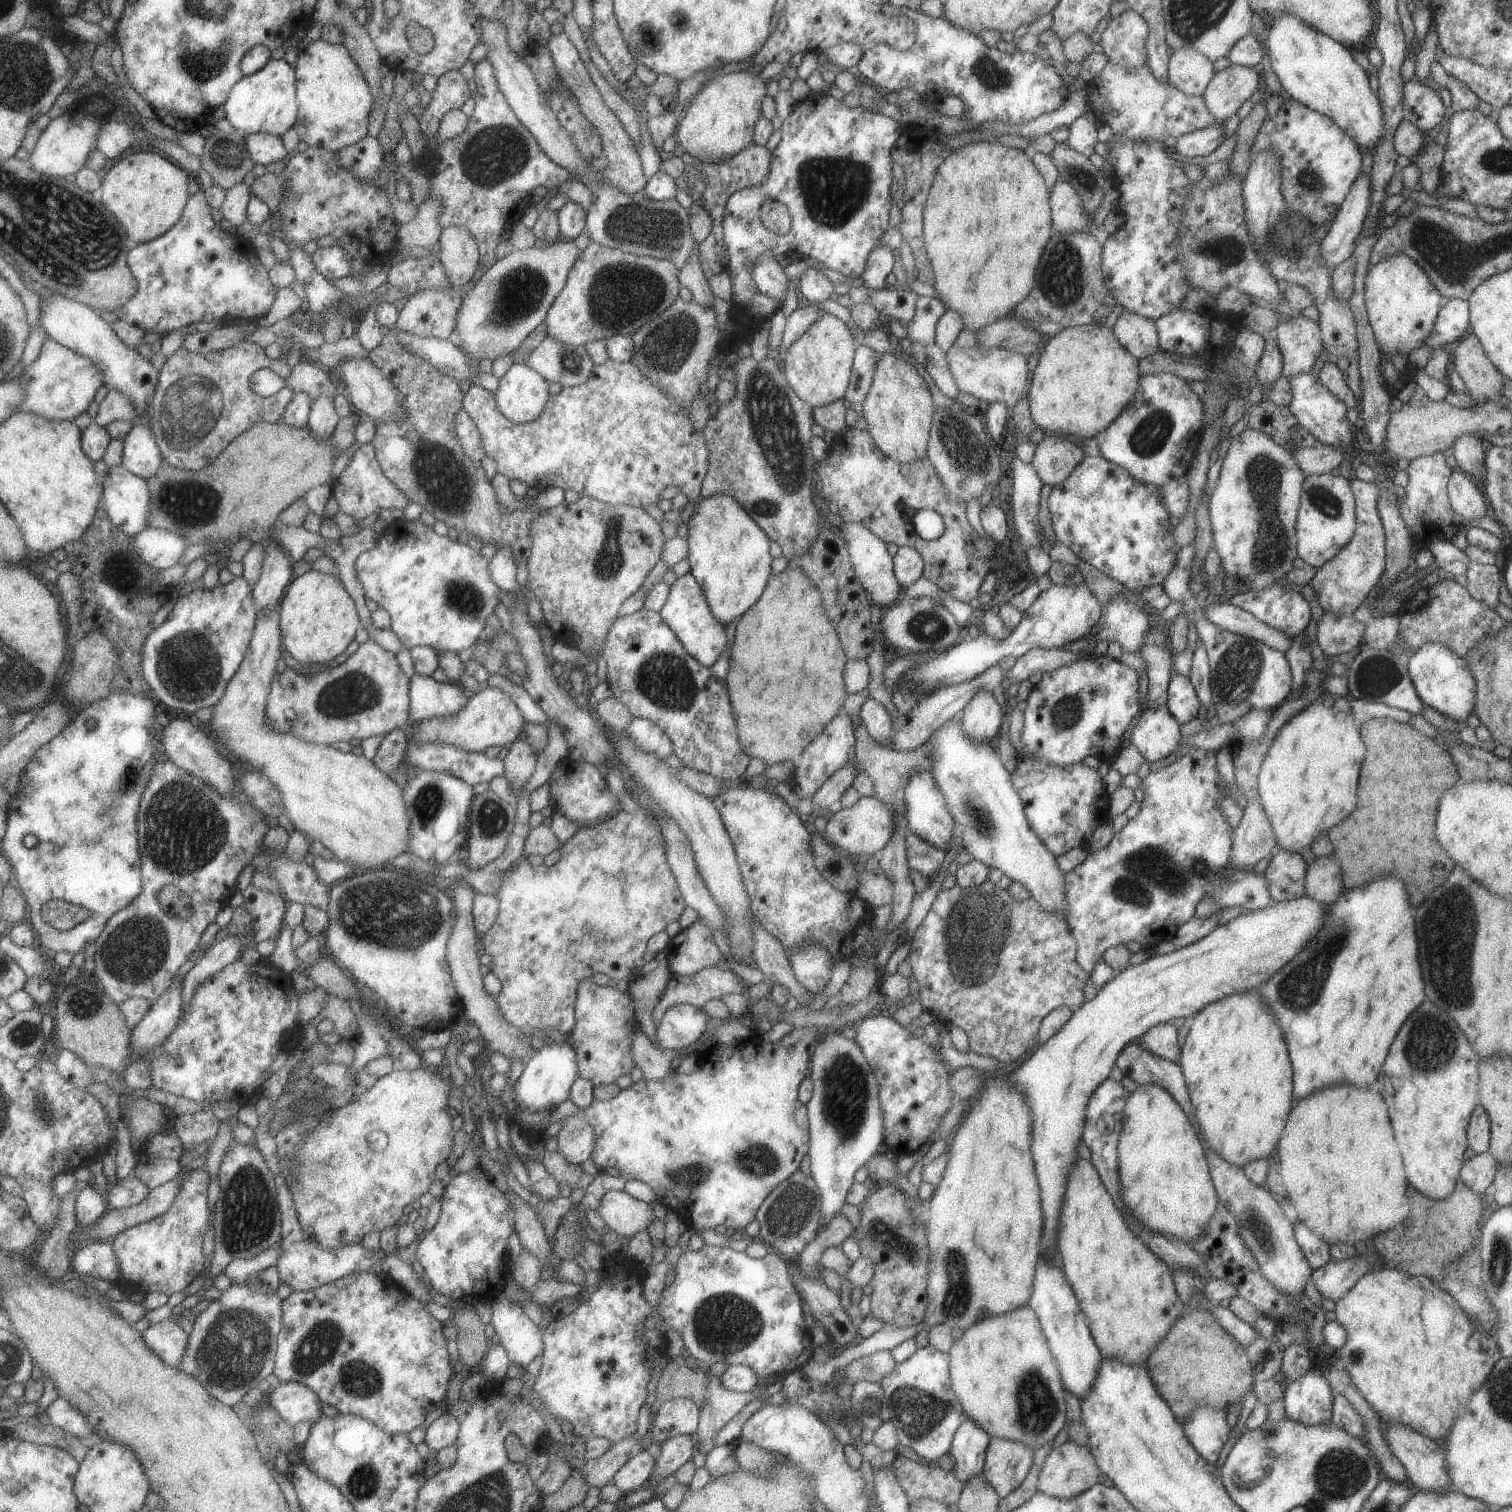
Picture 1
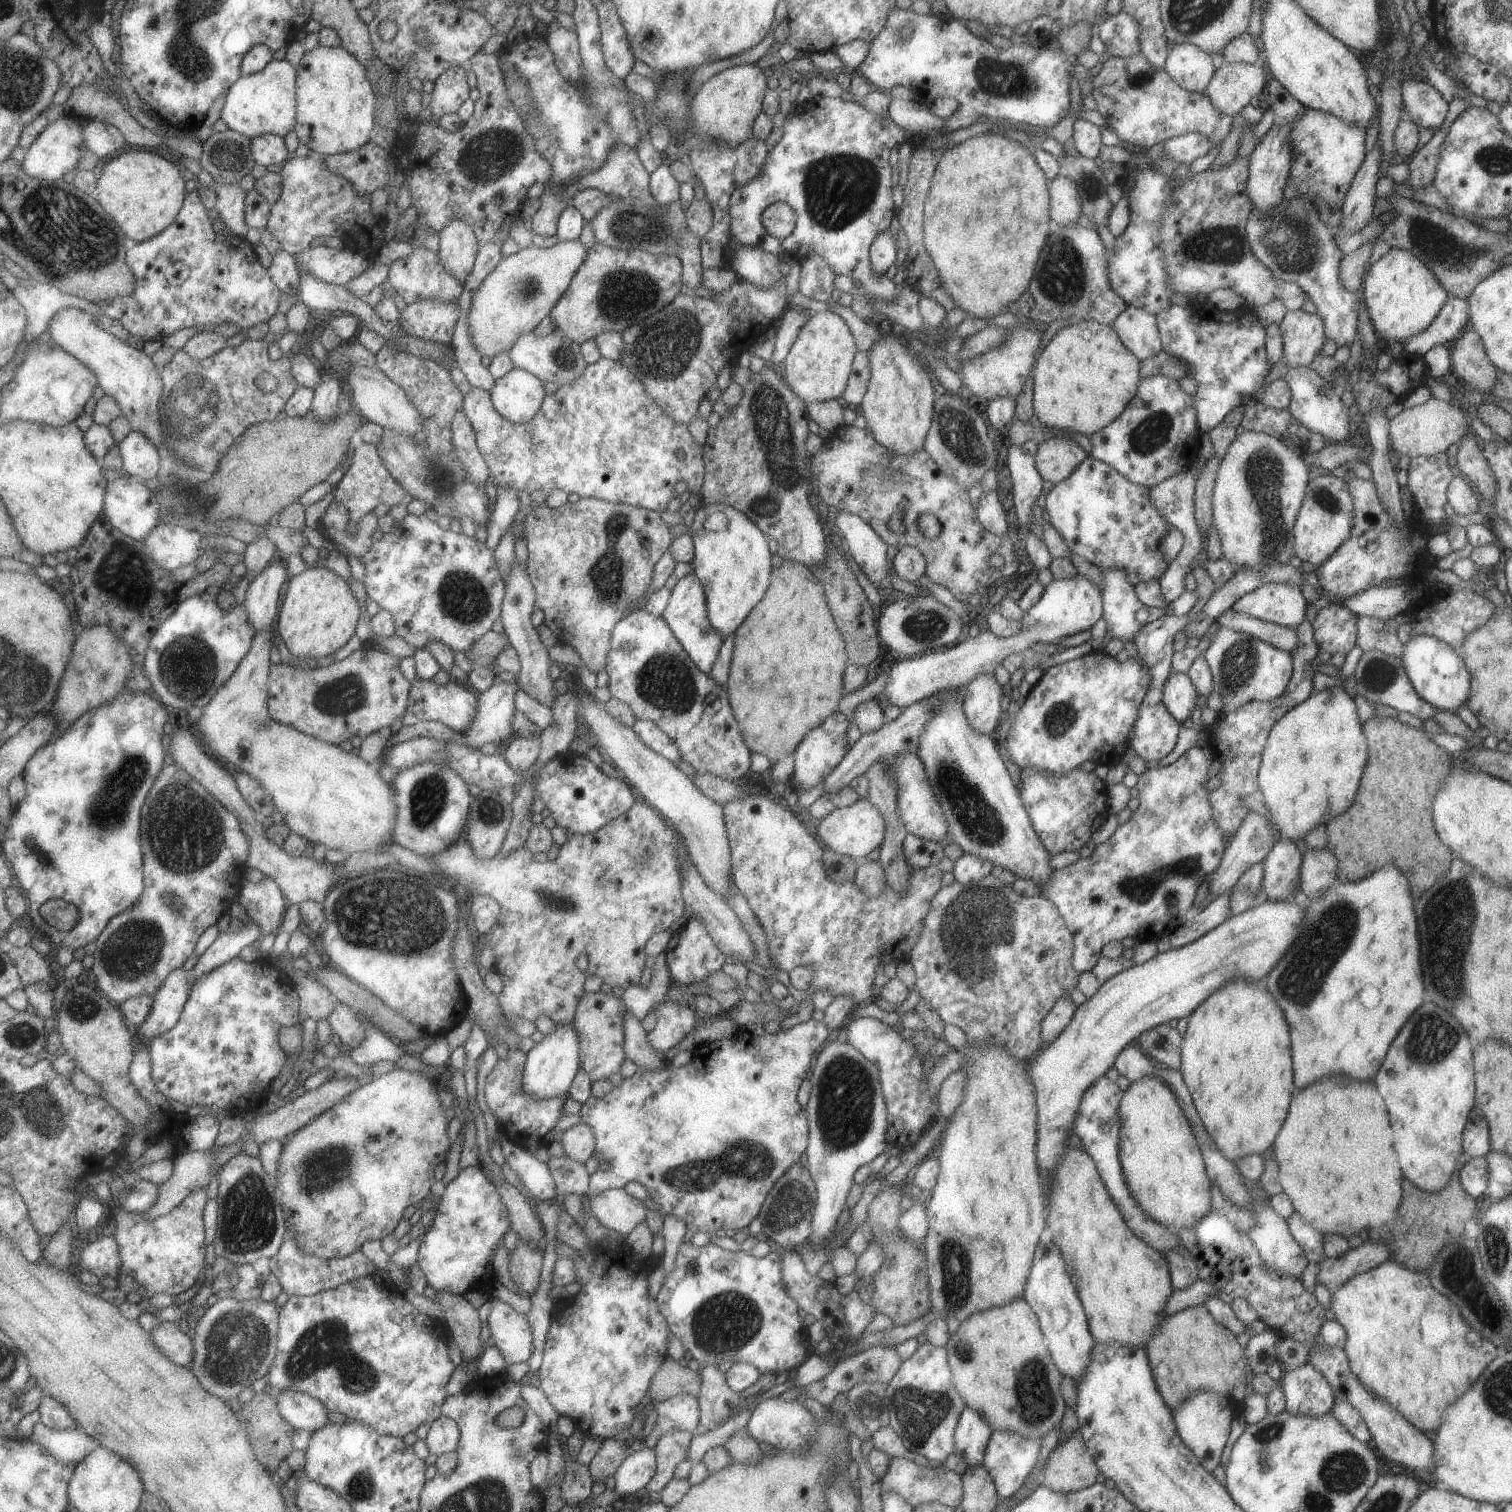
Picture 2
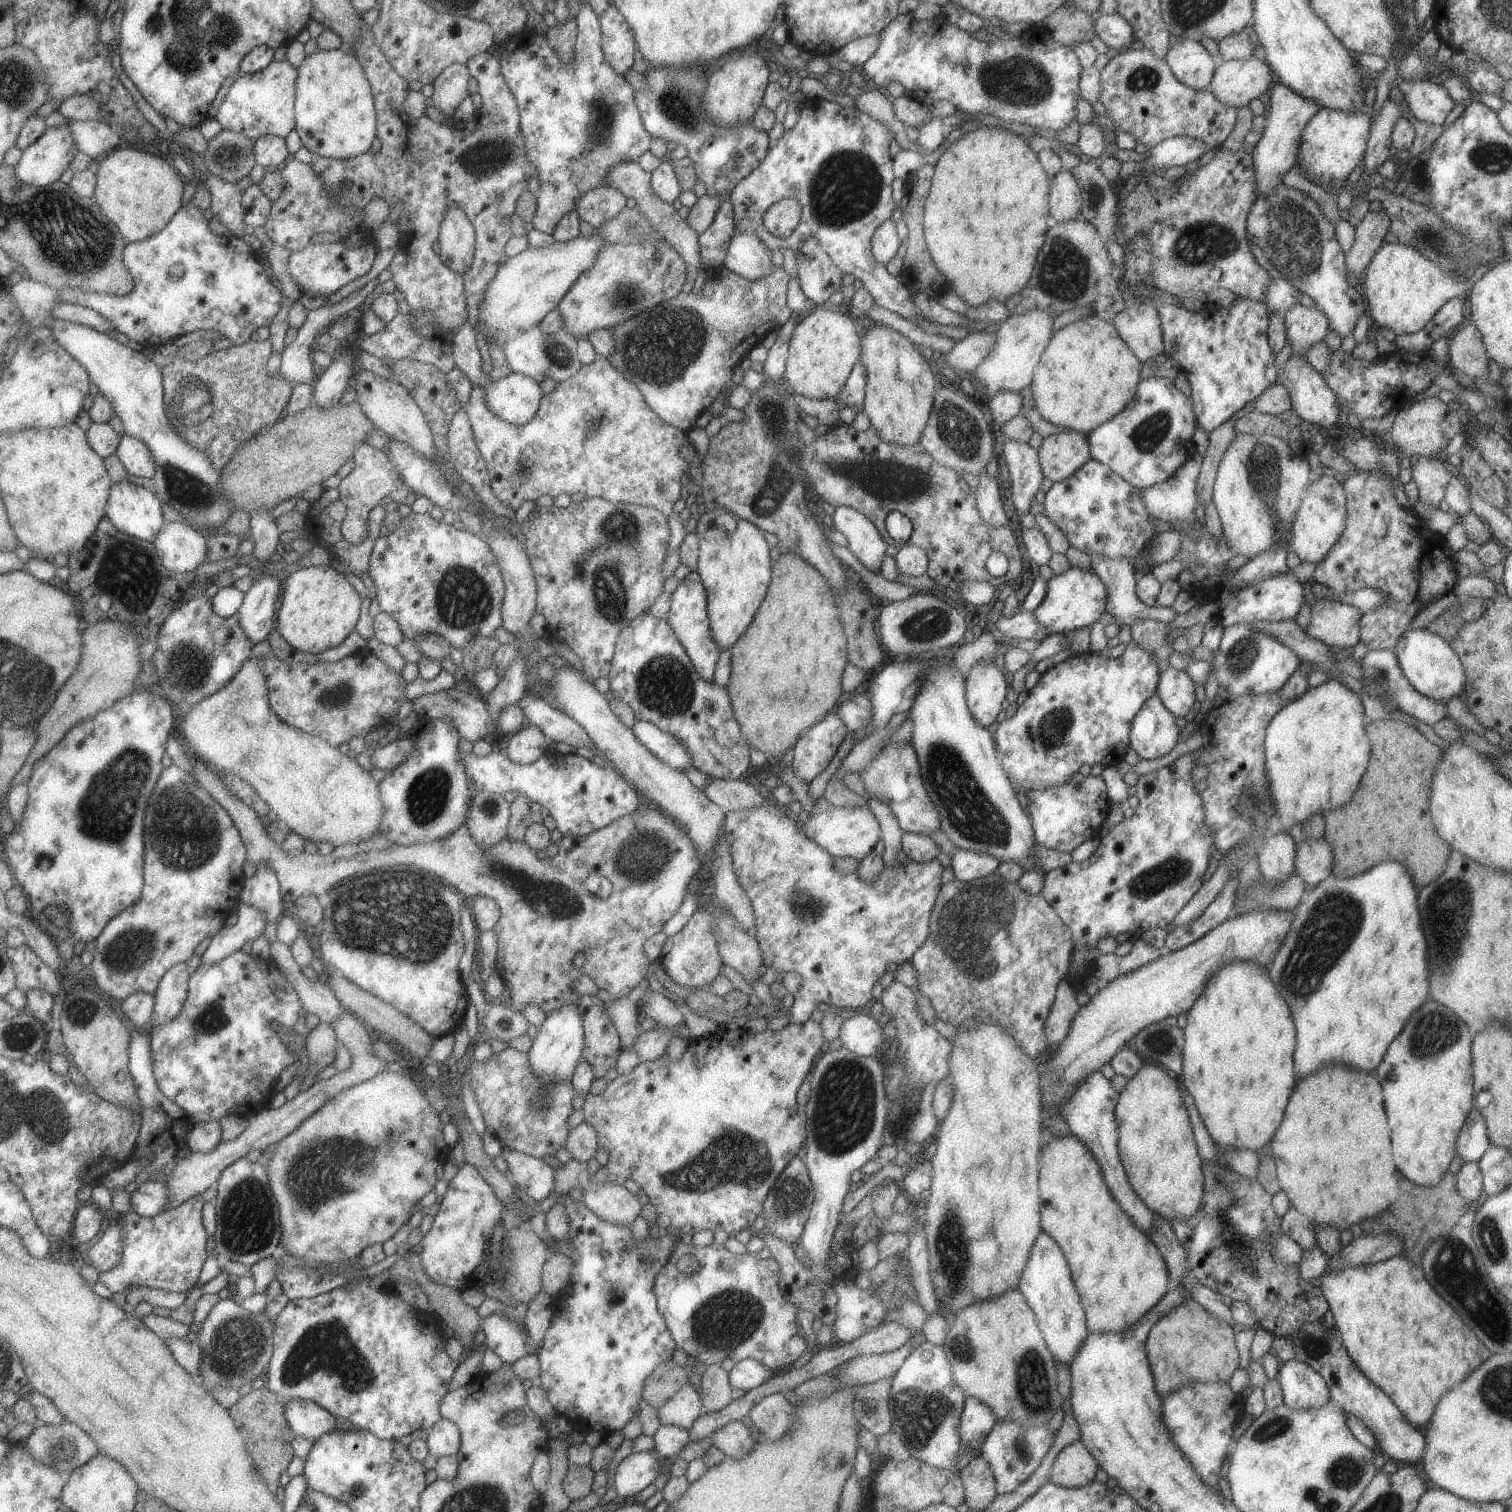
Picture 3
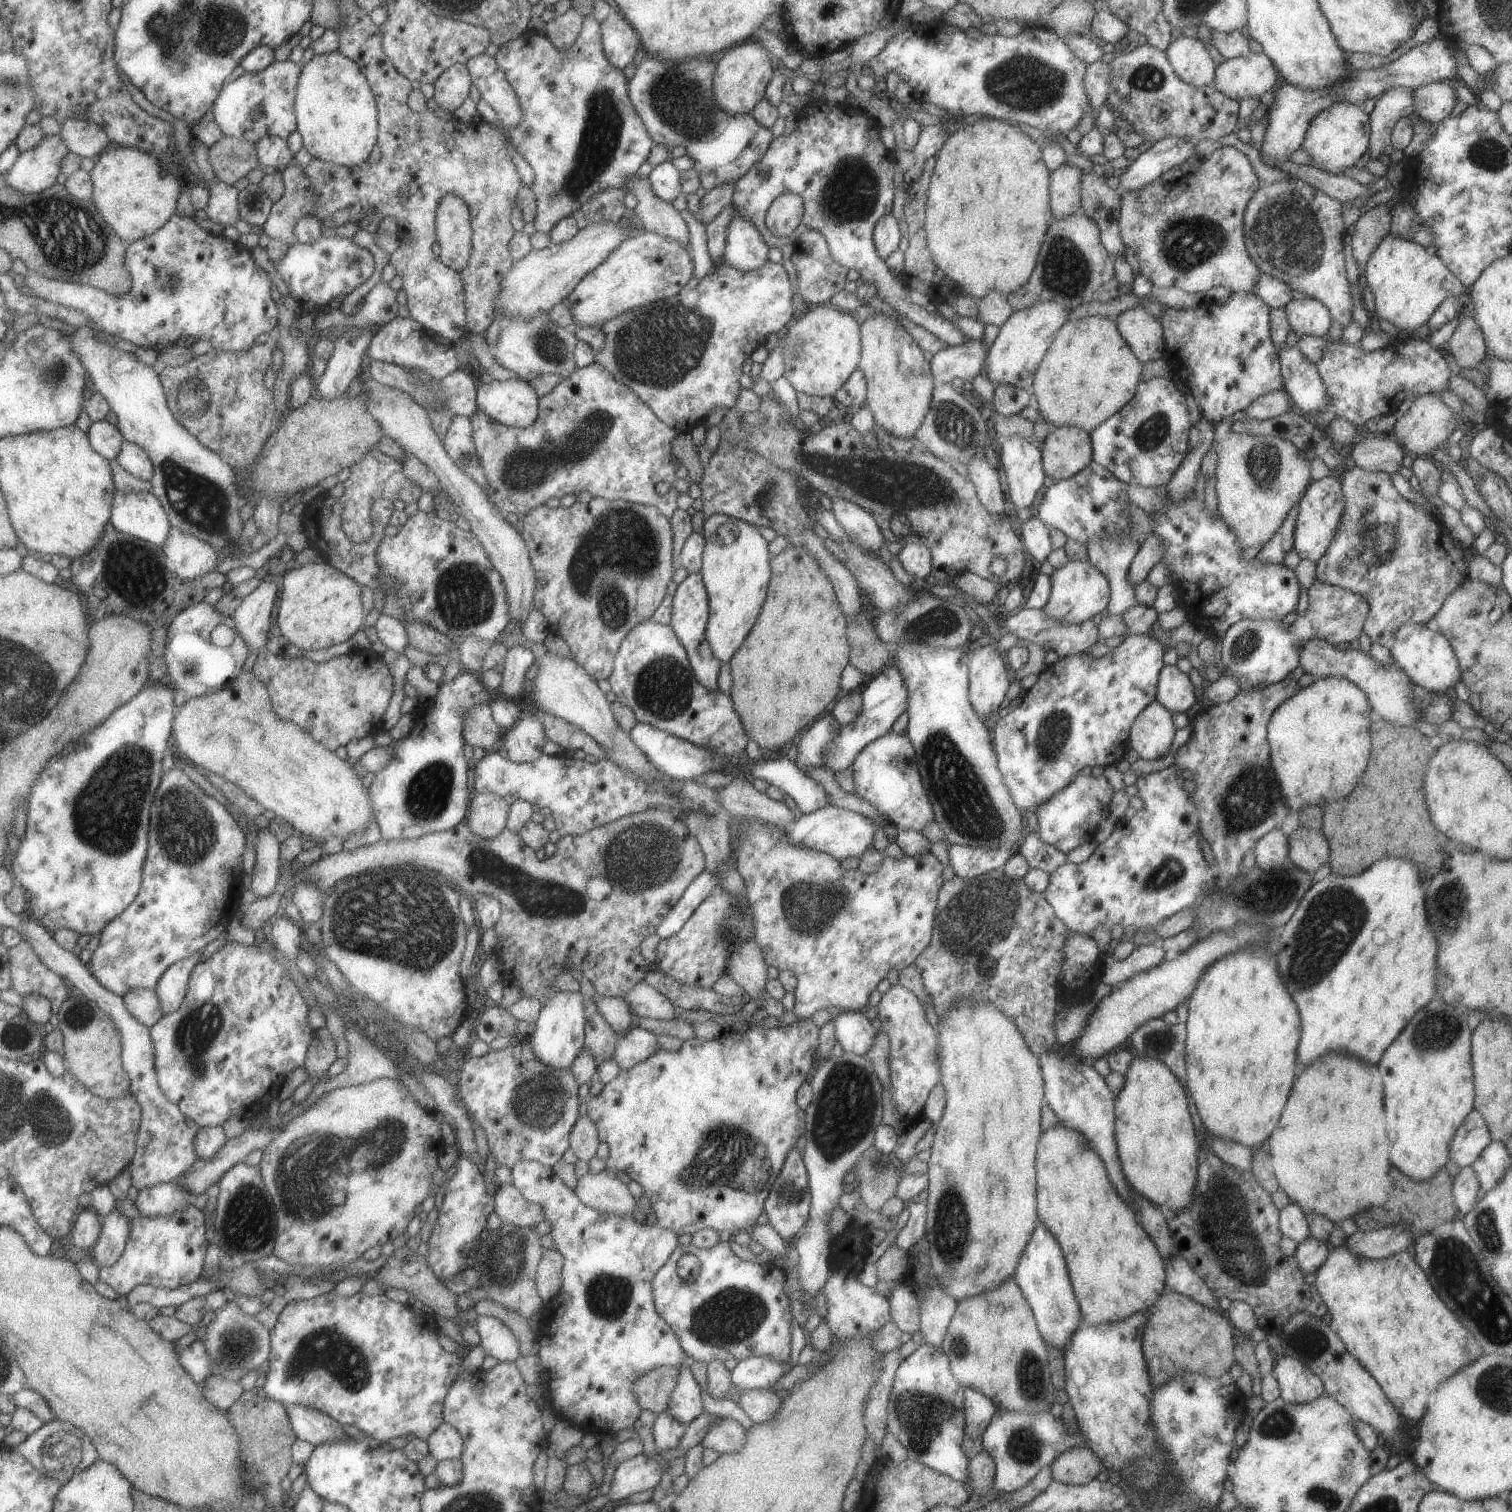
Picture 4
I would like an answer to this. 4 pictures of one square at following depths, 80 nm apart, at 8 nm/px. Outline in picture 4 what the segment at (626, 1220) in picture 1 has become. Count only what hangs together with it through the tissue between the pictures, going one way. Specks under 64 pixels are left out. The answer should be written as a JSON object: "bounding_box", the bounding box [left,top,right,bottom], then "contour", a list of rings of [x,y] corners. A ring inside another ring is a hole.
{"bounding_box":[574,1171,637,1216],"contour":[[[607,1171],[585,1173],[576,1180],[574,1193],[589,1208],[614,1215],[632,1216],[637,1208],[636,1199],[627,1185]]]}

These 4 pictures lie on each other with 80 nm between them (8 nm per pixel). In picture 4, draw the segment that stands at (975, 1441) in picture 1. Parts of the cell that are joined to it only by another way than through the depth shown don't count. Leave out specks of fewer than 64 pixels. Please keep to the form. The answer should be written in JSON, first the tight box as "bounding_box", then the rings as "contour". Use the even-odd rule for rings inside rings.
{"bounding_box":[962,1387,996,1439],"contour":[[[965,1387],[962,1395],[964,1398],[963,1432],[968,1437],[979,1439],[995,1414],[996,1408],[987,1397],[970,1388]]]}

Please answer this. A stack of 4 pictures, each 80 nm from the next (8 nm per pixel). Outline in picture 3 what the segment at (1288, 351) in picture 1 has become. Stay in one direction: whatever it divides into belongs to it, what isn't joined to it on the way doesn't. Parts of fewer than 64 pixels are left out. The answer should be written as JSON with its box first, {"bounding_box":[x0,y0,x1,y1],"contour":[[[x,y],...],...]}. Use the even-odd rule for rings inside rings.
{"bounding_box":[1282,302,1329,357],"contour":[[[1298,302],[1282,312],[1286,332],[1286,343],[1291,347],[1290,354],[1296,357],[1306,355],[1306,350],[1323,341],[1329,332],[1327,317],[1317,308],[1306,308]]]}

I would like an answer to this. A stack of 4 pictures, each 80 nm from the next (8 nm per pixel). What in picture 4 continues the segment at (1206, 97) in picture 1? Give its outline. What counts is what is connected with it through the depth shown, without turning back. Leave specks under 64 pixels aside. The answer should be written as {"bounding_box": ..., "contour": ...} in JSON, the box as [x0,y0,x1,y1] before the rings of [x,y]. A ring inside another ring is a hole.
{"bounding_box":[1211,52,1280,101],"contour":[[[1249,52],[1217,64],[1211,84],[1224,97],[1240,101],[1274,90],[1280,84],[1280,77],[1265,53]]]}

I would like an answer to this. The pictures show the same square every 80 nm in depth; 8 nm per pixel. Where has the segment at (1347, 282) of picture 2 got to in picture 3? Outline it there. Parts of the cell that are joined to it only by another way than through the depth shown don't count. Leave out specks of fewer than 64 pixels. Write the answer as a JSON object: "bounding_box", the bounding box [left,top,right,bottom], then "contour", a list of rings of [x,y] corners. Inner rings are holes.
{"bounding_box":[1344,209,1390,285],"contour":[[[1384,209],[1368,212],[1354,228],[1354,244],[1346,252],[1344,263],[1346,271],[1354,276],[1356,285],[1362,280],[1363,272],[1373,255],[1383,244],[1383,236],[1390,225],[1390,218]]]}

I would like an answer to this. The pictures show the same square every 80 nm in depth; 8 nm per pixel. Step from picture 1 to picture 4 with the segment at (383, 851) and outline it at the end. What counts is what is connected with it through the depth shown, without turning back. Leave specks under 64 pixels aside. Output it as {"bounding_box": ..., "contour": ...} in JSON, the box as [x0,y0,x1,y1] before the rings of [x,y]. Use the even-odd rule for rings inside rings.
{"bounding_box":[173,668,374,844],"contour":[[[253,668],[248,671],[243,671],[239,678],[235,679],[235,682],[229,687],[215,690],[213,692],[205,691],[198,693],[195,697],[186,698],[185,704],[181,706],[179,712],[176,713],[174,720],[174,736],[173,736],[173,749],[181,758],[189,758],[191,762],[195,762],[195,767],[203,766],[201,771],[211,770],[212,773],[220,774],[222,777],[231,778],[234,783],[243,787],[243,790],[247,791],[257,802],[260,802],[267,810],[274,812],[275,816],[283,817],[287,819],[296,829],[298,834],[302,837],[315,840],[321,844],[324,841],[328,841],[333,837],[341,837],[343,840],[355,834],[363,834],[369,826],[371,820],[374,818],[374,802],[372,801],[372,792],[370,786],[367,787],[363,784],[363,776],[355,772],[355,767],[352,761],[348,758],[341,759],[334,751],[327,748],[322,742],[319,742],[316,738],[313,738],[312,734],[309,734],[303,727],[296,725],[293,721],[281,718],[276,713],[274,702],[272,701],[270,690],[267,685],[258,677],[258,674],[253,672]]]}

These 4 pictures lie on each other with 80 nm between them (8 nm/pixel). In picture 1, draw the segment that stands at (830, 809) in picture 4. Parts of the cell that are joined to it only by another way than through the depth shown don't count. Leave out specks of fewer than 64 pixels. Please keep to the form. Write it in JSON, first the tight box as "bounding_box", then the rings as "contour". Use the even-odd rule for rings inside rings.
{"bounding_box":[822,795,894,857],"contour":[[[875,795],[860,797],[849,808],[829,814],[822,836],[829,844],[856,857],[858,854],[878,855],[894,831],[894,812]]]}

